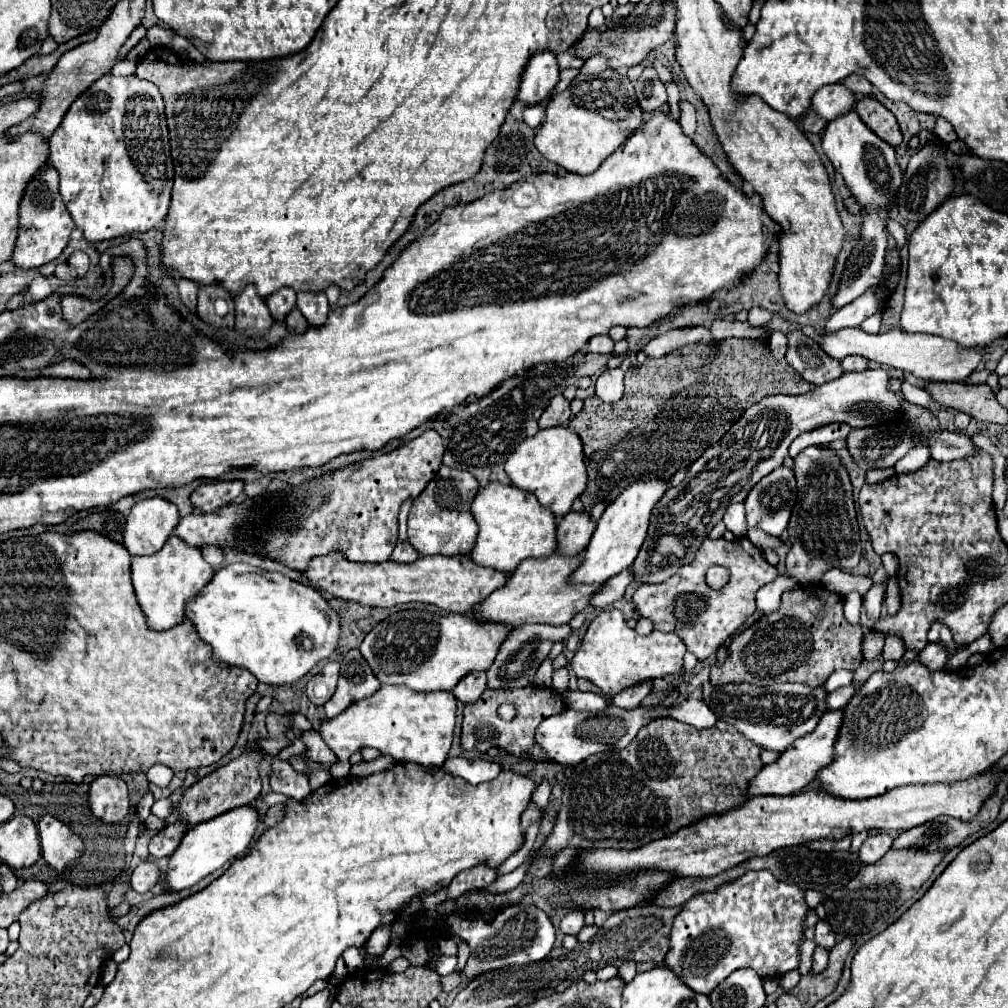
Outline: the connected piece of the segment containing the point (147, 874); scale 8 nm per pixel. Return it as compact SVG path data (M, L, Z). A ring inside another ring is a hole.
M144 860L134 870L132 888L134 888L134 892L148 892L158 880L160 880L160 870L156 866L152 866L148 860Z

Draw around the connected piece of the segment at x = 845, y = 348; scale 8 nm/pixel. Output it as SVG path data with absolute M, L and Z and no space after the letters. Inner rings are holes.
M848 328L848 330L836 330L834 334L822 332L818 338L818 344L822 350L826 350L828 356L842 360L846 356L858 354L868 360L874 360L878 364L886 364L890 368L902 370L906 374L914 374L916 378L924 382L964 382L980 364L982 356L986 354L988 346L974 346L974 348L962 348L956 342L930 336L930 334L910 334L904 330L888 330L882 334L868 334L862 328Z

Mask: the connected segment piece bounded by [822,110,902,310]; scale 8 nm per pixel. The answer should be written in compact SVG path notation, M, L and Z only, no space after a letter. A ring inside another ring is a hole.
M854 110L828 122L822 136L822 148L830 158L832 166L836 168L836 172L842 174L858 206L866 212L862 216L860 238L856 240L856 246L848 254L848 260L844 264L844 272L840 278L840 286L836 290L836 296L832 298L832 306L834 310L838 310L848 302L852 302L854 298L858 298L860 294L864 294L870 286L878 286L882 278L884 258L888 252L886 220L890 214L890 202L896 198L898 188L902 184L902 168L898 164L896 150L890 144L882 142L868 126L864 126L864 122L858 118Z

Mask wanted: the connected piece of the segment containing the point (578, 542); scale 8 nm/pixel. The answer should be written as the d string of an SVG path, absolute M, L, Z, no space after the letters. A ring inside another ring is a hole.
M570 510L564 518L558 520L558 550L560 554L578 554L584 552L592 532L596 528L596 522L590 518L590 514L586 510L582 512L574 512Z

